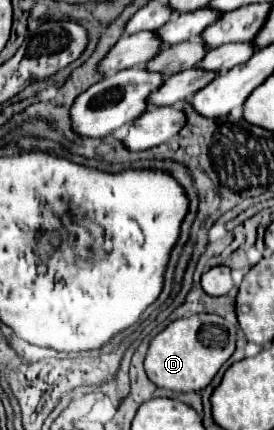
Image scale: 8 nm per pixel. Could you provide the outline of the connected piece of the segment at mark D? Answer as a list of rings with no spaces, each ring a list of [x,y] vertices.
[[[198,313],[198,315],[180,317],[150,341],[144,359],[146,375],[154,385],[164,389],[200,391],[214,379],[218,369],[234,353],[234,343],[236,343],[234,335],[236,335],[236,327],[230,325],[220,315]]]

